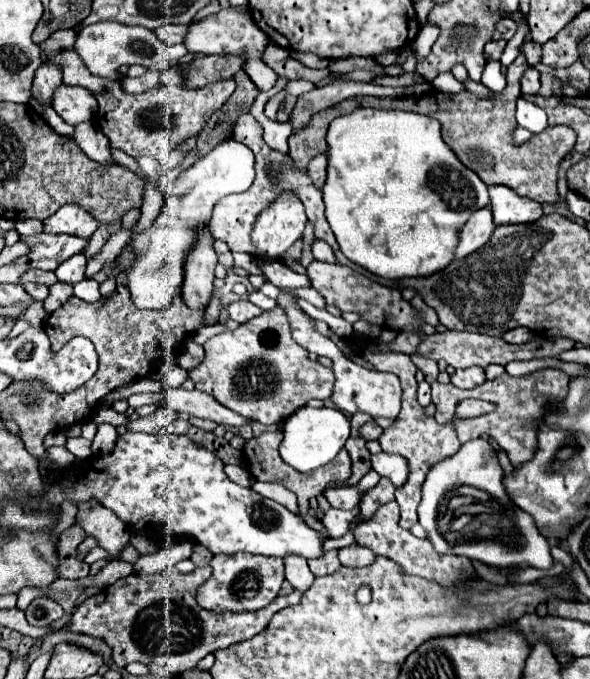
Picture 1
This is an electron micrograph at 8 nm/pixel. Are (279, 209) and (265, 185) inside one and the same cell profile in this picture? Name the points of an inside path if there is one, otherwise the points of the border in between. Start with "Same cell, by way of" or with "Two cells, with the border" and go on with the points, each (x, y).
Two cells, with the border (254, 256), (255, 249), (253, 249), (251, 241), (251, 231), (256, 218), (284, 190), (296, 191), (300, 200), (304, 203), (307, 220)

